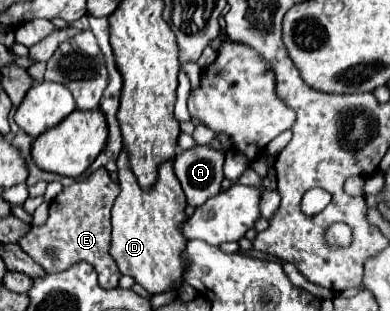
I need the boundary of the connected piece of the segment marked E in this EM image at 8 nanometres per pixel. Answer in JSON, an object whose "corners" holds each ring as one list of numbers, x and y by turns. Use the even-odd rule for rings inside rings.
{"corners":[[97,169,95,173,91,173,81,183,77,181,71,187,65,187,53,199,45,225,43,227,31,227,19,239,19,247,35,263,39,263,45,269,45,273,59,273,59,271,65,271,79,261,87,261,97,271,99,285,103,289,117,287,121,273,119,273,113,257,109,257,111,207,113,207,113,201,117,199,117,195,119,195,119,183,109,177,107,169],[47,247,51,247,55,251,55,259,45,255]]}

